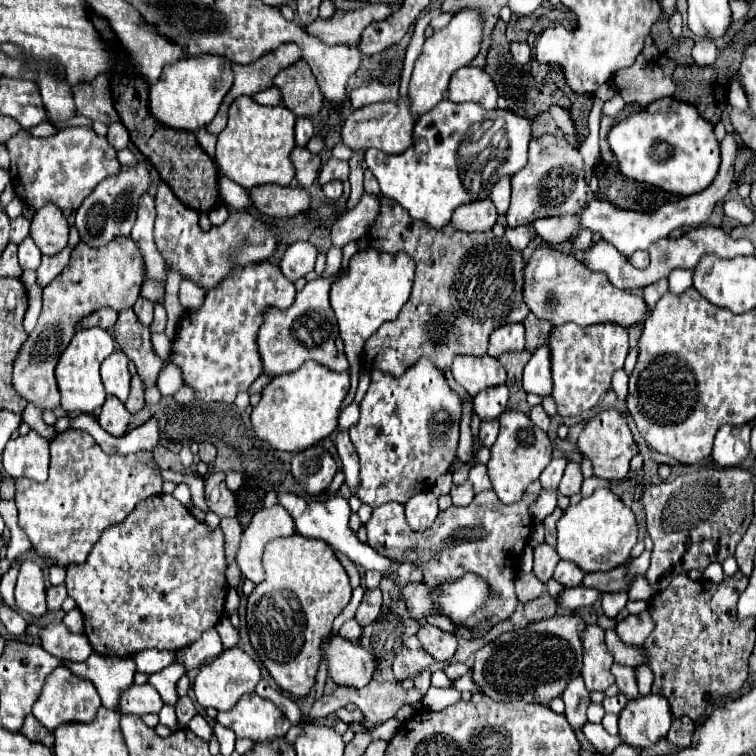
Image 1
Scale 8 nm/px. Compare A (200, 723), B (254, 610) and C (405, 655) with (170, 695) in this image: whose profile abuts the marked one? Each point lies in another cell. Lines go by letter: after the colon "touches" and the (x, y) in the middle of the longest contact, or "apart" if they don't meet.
A: apart
B: apart
C: apart

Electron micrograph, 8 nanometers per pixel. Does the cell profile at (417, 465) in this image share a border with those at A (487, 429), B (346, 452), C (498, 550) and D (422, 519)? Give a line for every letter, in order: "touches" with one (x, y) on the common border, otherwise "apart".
A: apart
B: touches (359, 460)
C: touches (389, 502)
D: touches (416, 494)

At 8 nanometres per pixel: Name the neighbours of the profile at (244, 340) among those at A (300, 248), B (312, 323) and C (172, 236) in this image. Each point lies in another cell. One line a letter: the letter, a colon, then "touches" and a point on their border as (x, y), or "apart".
A: touches (283, 274)
B: touches (259, 327)
C: touches (234, 269)

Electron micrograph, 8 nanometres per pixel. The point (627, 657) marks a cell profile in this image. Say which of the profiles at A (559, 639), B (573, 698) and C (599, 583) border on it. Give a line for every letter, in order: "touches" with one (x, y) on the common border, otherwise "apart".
A: apart
B: apart
C: apart

